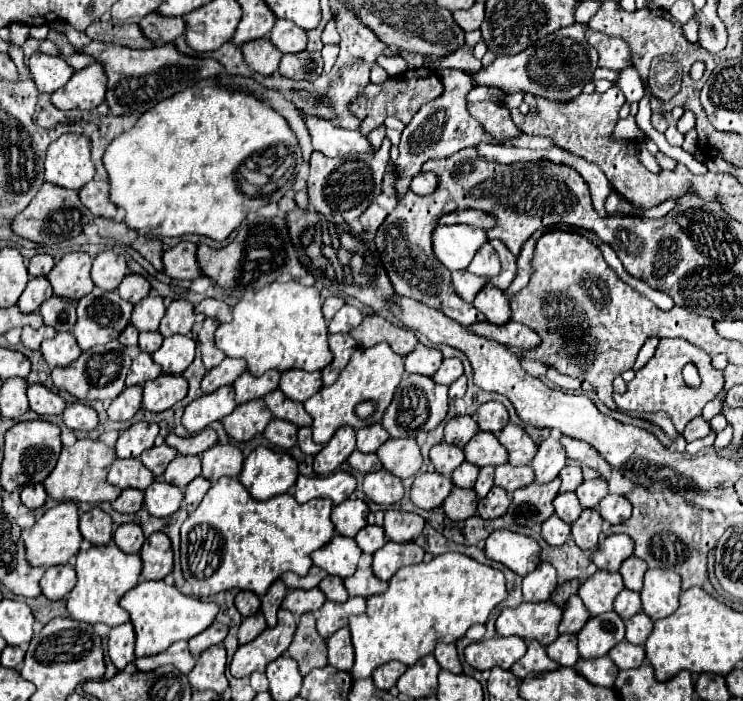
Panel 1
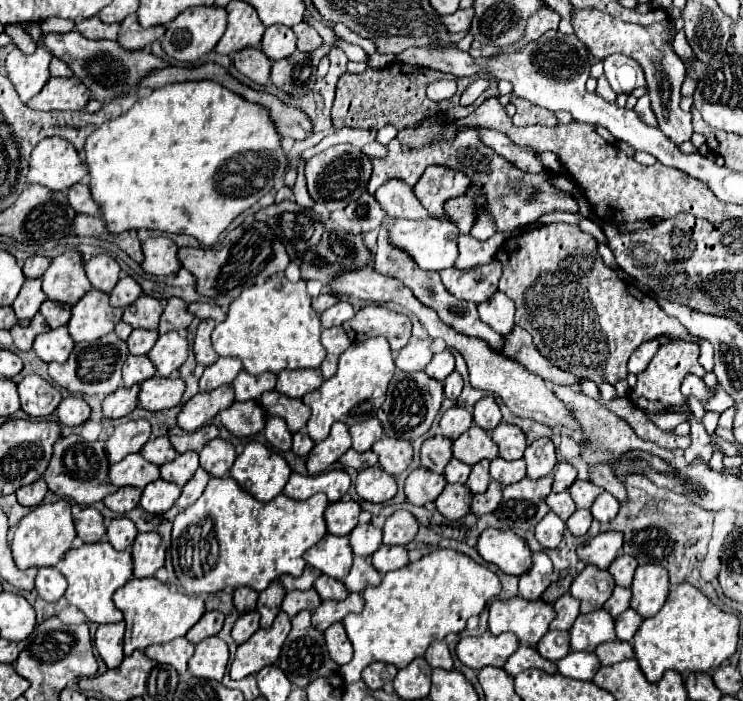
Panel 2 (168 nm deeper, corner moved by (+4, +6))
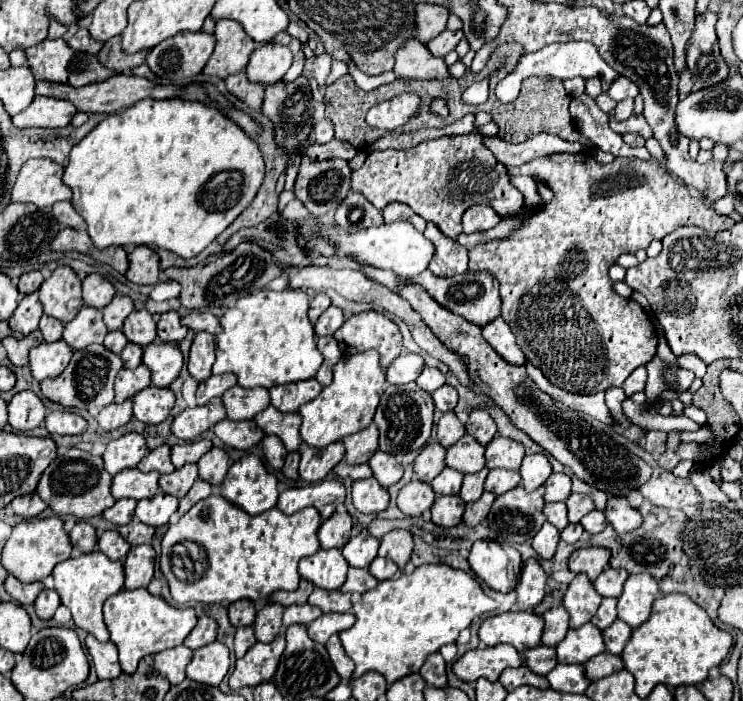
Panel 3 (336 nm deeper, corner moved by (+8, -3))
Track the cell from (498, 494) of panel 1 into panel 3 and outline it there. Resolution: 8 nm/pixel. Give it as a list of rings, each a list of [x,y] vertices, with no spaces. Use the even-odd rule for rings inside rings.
[[[483,492],[483,496],[475,502],[469,502],[463,514],[463,520],[467,526],[477,526],[481,520],[485,520],[485,516],[489,514],[491,506],[495,502],[495,494],[493,492]]]

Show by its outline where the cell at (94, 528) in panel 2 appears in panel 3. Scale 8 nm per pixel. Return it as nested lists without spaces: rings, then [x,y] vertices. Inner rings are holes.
[[[77,520],[77,524],[75,524],[73,530],[69,532],[69,538],[71,538],[73,548],[77,548],[77,550],[83,552],[83,554],[93,552],[93,548],[97,546],[95,528],[93,528],[89,522],[85,522],[85,520]]]

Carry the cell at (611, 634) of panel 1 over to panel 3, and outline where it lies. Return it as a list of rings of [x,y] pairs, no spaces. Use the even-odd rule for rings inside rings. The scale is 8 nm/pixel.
[[[591,622],[577,630],[569,630],[567,636],[557,644],[557,660],[561,664],[585,664],[589,658],[605,652],[601,630]]]

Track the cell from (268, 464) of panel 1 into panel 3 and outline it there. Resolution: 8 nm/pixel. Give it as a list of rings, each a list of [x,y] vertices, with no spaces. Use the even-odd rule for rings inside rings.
[[[245,454],[229,468],[221,496],[251,516],[263,514],[277,504],[277,478],[265,468],[259,456]]]

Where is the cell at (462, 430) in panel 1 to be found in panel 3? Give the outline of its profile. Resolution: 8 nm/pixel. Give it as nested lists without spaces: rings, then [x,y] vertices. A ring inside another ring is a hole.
[[[445,412],[437,422],[437,442],[445,448],[453,446],[465,434],[465,424],[455,416],[455,412]]]

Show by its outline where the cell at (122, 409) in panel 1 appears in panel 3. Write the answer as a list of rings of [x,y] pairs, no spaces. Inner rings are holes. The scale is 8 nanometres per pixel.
[[[125,400],[123,404],[109,404],[105,406],[99,416],[97,422],[103,430],[115,430],[119,426],[125,426],[133,416],[133,402]]]

